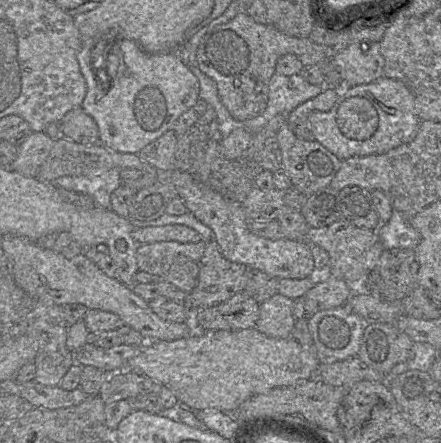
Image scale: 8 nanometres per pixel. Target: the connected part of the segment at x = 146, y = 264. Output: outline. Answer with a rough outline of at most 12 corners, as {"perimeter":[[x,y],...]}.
{"perimeter":[[206,241],[139,245],[138,269],[166,277],[179,256],[199,262]]}

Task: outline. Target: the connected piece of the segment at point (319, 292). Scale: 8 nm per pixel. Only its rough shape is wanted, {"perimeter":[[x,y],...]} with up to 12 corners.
{"perimeter":[[336,277],[304,296],[307,318],[345,305],[353,286]]}

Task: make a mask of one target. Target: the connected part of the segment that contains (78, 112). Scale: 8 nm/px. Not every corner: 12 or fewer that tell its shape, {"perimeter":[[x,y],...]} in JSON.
{"perimeter":[[82,107],[59,122],[61,136],[76,143],[99,143],[94,119]]}

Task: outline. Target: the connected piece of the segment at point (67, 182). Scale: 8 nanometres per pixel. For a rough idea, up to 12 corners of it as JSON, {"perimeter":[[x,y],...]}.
{"perimeter":[[120,168],[102,174],[62,176],[57,188],[93,198],[110,209],[111,195],[121,184]]}

